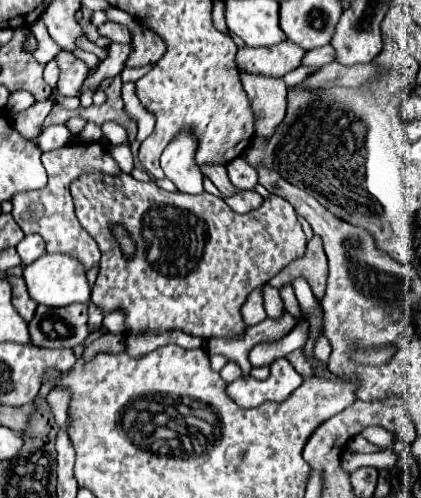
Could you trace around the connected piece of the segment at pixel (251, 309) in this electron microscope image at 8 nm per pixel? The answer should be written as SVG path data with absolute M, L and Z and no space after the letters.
M256 288L244 302L242 306L242 320L246 326L254 326L258 322L262 322L266 318L264 306L262 306L262 292L260 288Z

